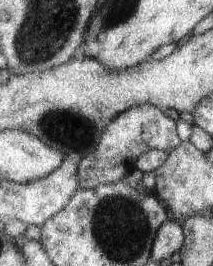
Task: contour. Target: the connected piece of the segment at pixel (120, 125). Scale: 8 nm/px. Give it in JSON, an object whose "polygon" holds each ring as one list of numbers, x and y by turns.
{"polygon":[[142,103,129,111,118,115,113,123,101,135,100,145,88,157,84,157,80,165,81,188,96,188,103,184,120,183,138,169,138,159,152,150,174,152,183,143,178,134,178,122,166,115,165,109]]}

